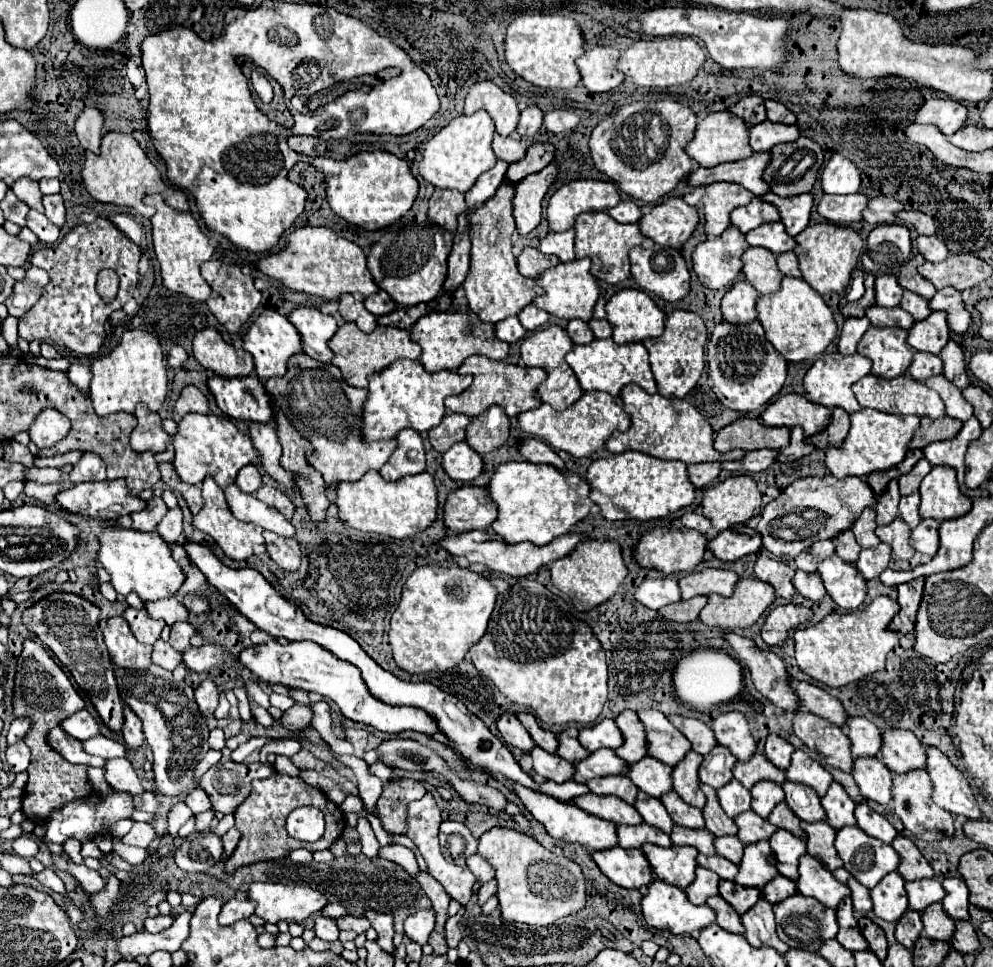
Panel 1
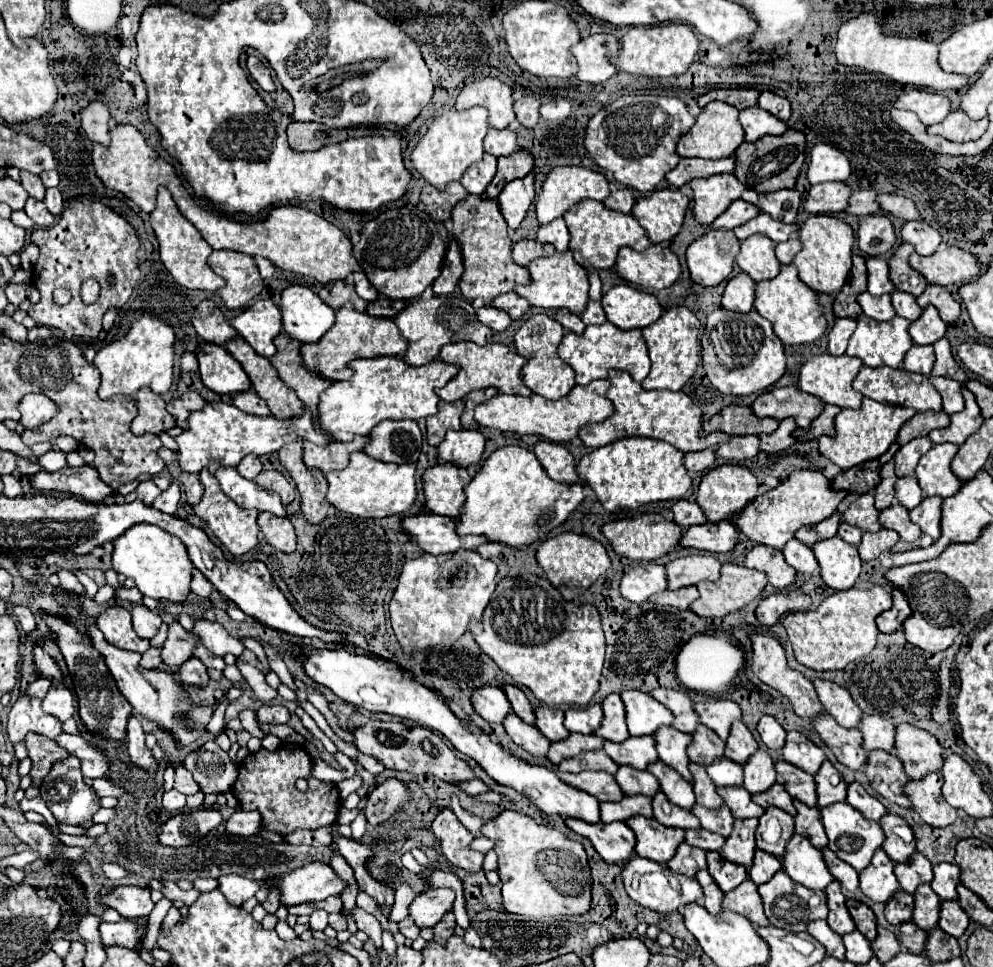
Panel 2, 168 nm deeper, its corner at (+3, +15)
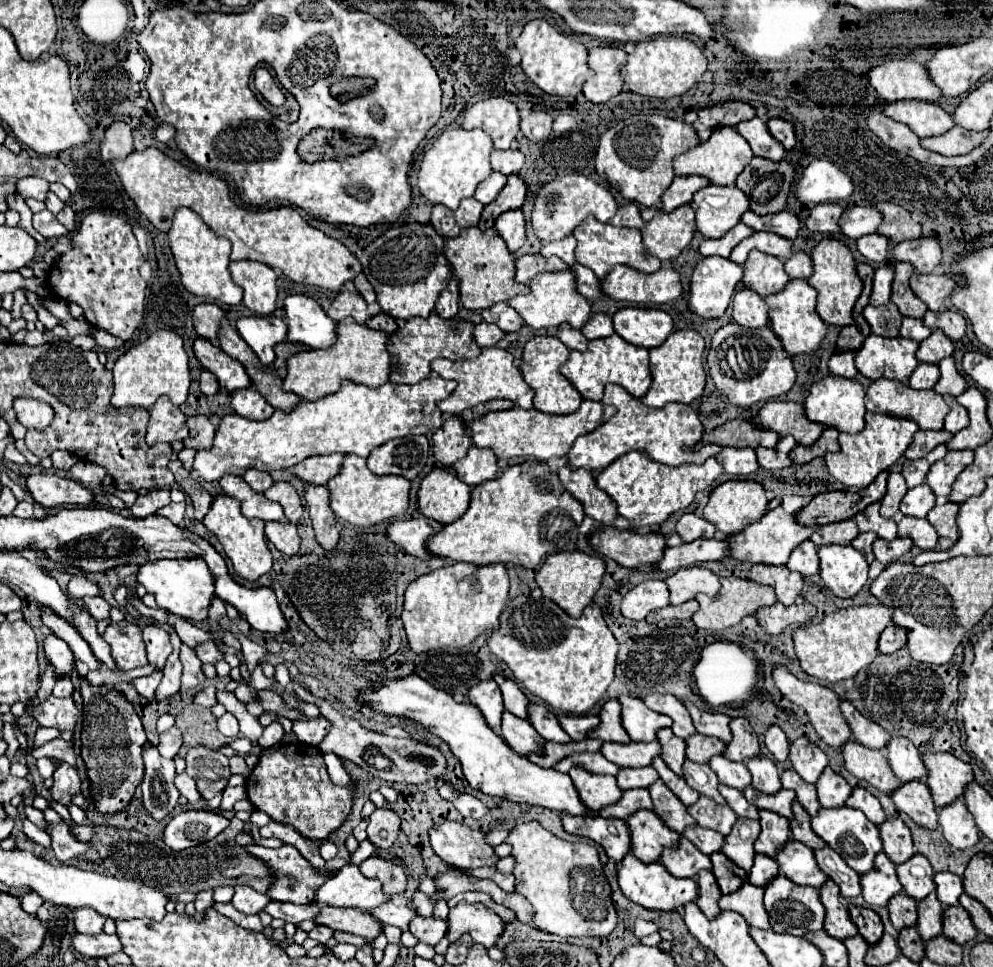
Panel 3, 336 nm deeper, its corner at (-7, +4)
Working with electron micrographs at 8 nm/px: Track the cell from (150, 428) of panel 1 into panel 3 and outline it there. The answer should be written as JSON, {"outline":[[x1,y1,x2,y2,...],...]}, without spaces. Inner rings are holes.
{"outline":[[165,395,157,399,151,409,151,419,147,427,147,443,155,445,159,441,173,443,177,439,177,431,183,427,185,415,179,407,175,407]]}

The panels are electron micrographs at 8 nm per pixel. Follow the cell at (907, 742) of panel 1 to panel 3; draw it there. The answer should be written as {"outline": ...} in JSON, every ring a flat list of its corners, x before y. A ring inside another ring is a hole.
{"outline":[[947,751,921,755,921,759,929,771,925,785,929,787,937,807,945,807,955,797,961,797,965,785,973,781,971,767]]}

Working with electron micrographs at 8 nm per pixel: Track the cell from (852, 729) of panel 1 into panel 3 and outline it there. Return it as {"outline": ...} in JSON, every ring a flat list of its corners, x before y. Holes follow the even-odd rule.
{"outline":[[893,737,887,743,887,761,889,767,893,769,895,777,901,783,907,783,911,779,923,781,927,777,925,765,921,763,921,755,917,751,917,747,909,741,909,739,901,739,901,737]]}

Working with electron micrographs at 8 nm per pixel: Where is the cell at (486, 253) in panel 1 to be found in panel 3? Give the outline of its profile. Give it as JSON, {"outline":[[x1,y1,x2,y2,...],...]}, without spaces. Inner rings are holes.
{"outline":[[465,227,465,231,461,231,457,237,445,241,445,255,453,267,455,277,459,279,461,303,465,309,481,311,499,301,507,301,515,295,529,293,529,285,513,281,515,257,493,227,487,231,481,231,479,227]]}

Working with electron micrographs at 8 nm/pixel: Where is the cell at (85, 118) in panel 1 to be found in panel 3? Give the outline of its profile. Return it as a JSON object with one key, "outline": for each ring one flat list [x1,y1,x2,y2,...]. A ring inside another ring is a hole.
{"outline":[[115,121,105,129,105,137,99,145,101,157,105,161,125,159,133,151,133,137,131,127,125,121]]}

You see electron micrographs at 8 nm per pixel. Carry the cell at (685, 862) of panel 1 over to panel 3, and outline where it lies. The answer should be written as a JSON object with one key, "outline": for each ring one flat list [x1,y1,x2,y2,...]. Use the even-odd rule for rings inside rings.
{"outline":[[637,811,627,819,631,853,643,863,657,863,665,849,677,847,681,835,671,831,653,811]]}

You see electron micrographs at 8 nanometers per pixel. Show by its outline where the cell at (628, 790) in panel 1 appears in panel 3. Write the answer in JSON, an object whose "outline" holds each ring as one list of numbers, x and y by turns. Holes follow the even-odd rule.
{"outline":[[575,753,575,755,569,755,563,761,559,761,553,769,559,773,569,773,571,767,581,767,585,771,599,773,599,775,617,775,617,771,619,771,619,767,611,761,607,761,601,753]]}

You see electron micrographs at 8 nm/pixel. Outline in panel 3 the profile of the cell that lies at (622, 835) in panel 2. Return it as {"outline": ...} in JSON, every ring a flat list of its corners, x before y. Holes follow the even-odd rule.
{"outline":[[561,815,561,821,567,833,599,843,605,849,607,857,615,863,619,863,631,851,631,833,627,829,627,823,621,819]]}

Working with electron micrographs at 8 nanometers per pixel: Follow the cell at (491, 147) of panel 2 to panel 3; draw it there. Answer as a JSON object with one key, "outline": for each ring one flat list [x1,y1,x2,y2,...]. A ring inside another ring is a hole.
{"outline":[[507,149,507,151,493,151,491,153,491,167,493,171,501,171,505,175,519,173,519,169,525,163,525,155,519,149]]}

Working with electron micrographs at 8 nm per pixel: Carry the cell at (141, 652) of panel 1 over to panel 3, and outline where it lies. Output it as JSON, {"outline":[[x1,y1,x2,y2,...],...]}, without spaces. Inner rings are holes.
{"outline":[[129,621,111,623,103,633,103,639,111,645,111,655,117,661,117,667,127,671,141,665,147,665,145,643,141,639,141,627]]}

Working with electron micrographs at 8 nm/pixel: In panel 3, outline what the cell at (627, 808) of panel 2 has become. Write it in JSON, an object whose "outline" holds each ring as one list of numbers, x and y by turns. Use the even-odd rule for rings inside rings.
{"outline":[[633,789,633,791,623,791,623,797,619,803,603,807,599,811,601,817,605,819,627,819,629,815,633,815,635,811,641,809,653,809,651,797,647,789]]}

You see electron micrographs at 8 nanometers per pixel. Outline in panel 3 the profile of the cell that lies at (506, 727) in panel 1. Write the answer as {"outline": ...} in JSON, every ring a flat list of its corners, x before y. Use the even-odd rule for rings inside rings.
{"outline":[[491,679,491,681,483,681,475,687,471,687,469,689,469,703,475,705,481,711,481,715,485,717,485,723,495,733,499,733,501,715,503,715,505,707,503,707,503,699,501,699,501,691,499,691,497,683]]}

